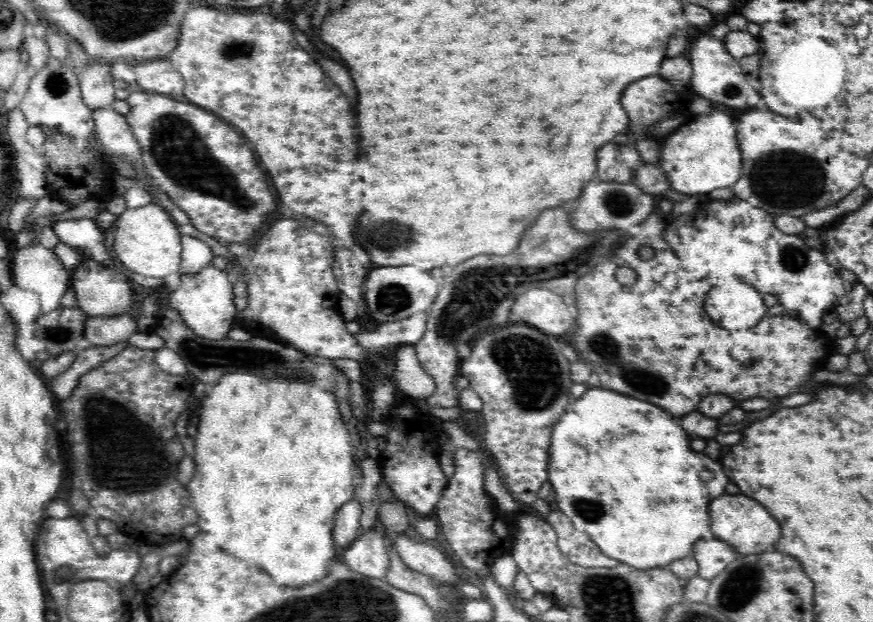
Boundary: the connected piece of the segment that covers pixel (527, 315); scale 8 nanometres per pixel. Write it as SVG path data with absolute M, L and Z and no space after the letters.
M534 288L520 294L512 304L509 322L538 328L552 336L562 336L570 328L575 328L568 305L560 295L545 288Z

